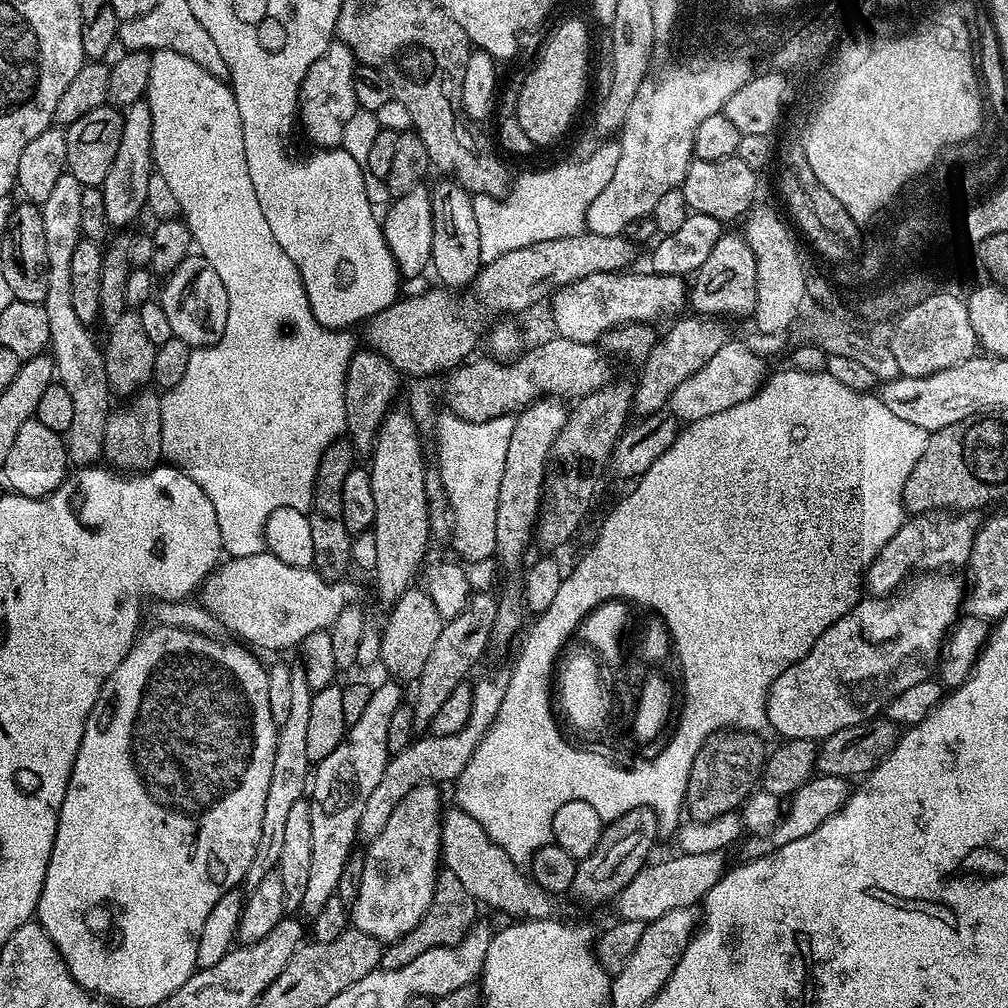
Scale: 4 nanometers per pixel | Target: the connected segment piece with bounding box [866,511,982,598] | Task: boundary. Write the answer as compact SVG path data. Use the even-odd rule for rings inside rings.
M947 511L919 514L905 519L904 525L882 546L880 555L866 570L866 588L873 597L887 598L897 591L913 574L932 574L944 570L947 564L967 565L972 542L982 520L976 512L949 514Z

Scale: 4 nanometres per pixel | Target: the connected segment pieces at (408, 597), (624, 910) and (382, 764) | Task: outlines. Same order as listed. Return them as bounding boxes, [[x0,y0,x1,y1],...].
[[380,587,444,682],[614,851,726,920],[300,683,405,917]]

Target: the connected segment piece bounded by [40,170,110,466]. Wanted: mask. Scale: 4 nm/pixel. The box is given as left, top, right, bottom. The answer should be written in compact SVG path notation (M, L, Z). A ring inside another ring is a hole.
M64 171L62 178L54 186L54 190L46 198L46 202L40 205L42 214L42 227L46 234L46 262L48 263L48 285L46 286L46 298L44 299L44 309L46 310L46 319L50 321L50 354L54 359L56 366L55 379L70 394L70 399L74 401L74 419L70 425L70 430L66 434L66 443L68 446L68 455L71 463L76 466L92 466L103 457L104 454L104 435L106 434L106 422L110 411L108 396L110 389L108 379L106 378L106 366L104 365L104 353L101 345L96 344L96 340L91 336L89 325L83 324L78 319L78 313L74 310L74 301L70 294L70 262L74 259L74 246L82 239L80 235L81 221L81 203L82 190L85 185L74 178L74 174Z

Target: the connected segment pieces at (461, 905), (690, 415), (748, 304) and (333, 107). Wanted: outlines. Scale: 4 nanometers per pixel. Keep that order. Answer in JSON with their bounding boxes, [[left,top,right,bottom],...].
[[380,870,478,970],[667,339,765,422],[690,234,756,318],[302,42,358,148]]

